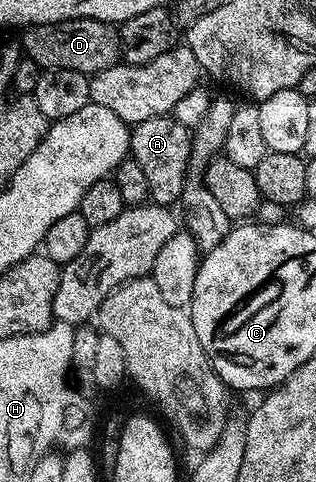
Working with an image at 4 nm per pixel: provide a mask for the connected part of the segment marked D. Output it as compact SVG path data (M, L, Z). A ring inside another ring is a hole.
M76 18L46 26L31 26L19 38L24 57L35 60L42 70L71 68L71 72L83 72L90 76L103 68L118 65L122 57L121 35L118 27L111 22L100 22L90 18Z

